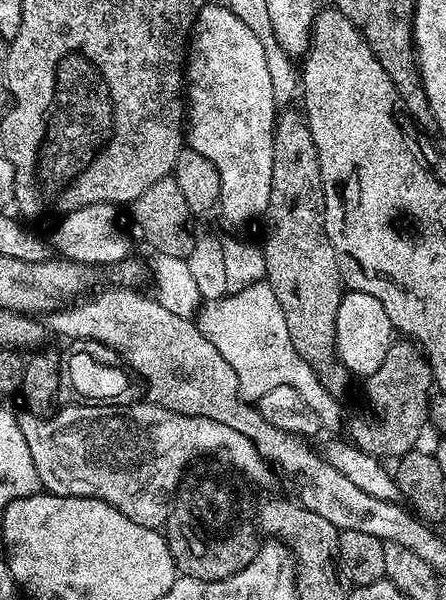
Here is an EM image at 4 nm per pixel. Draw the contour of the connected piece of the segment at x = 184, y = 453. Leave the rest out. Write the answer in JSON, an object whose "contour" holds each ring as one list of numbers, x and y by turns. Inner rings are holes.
{"contour":[[136,401,125,407,63,405,46,418,23,409,17,418,44,492,100,499,125,513,129,521,147,523,149,517,143,510,150,503,170,500,185,470,202,455,216,455,248,484,267,487,273,476,272,464,257,453,249,437,229,429,221,421,189,417,150,401]]}

